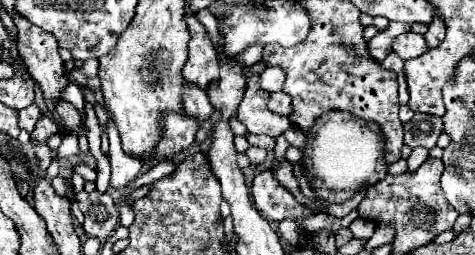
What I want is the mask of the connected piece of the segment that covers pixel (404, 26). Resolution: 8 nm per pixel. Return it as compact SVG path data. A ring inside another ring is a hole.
M390 23L384 31L380 31L380 35L376 35L376 37L372 37L372 39L368 41L370 55L372 55L376 61L384 61L384 57L390 53L392 39L396 39L396 35L406 33L408 29L410 29L408 23Z

